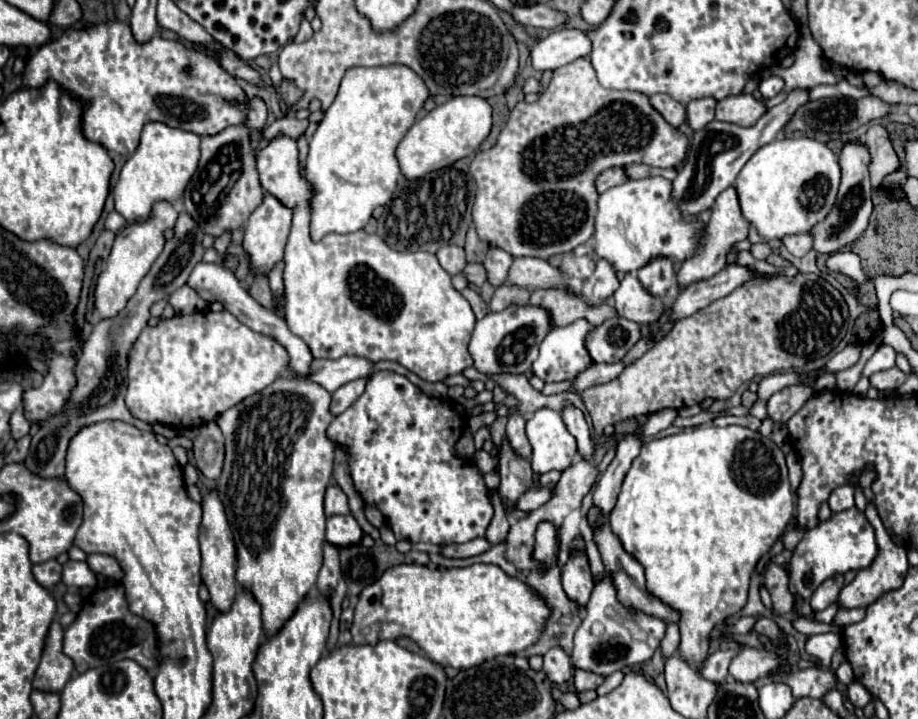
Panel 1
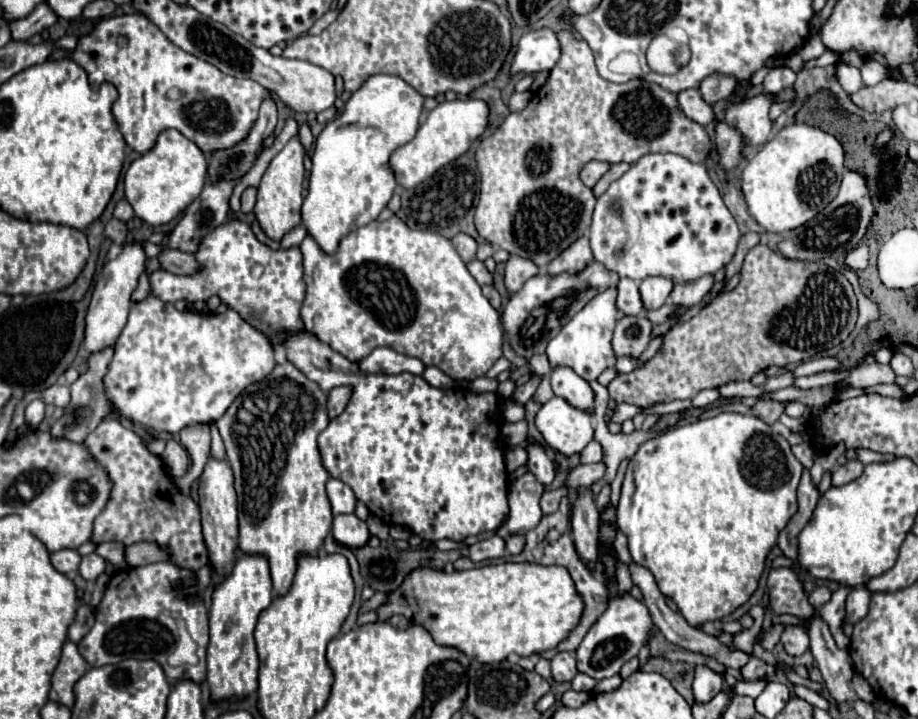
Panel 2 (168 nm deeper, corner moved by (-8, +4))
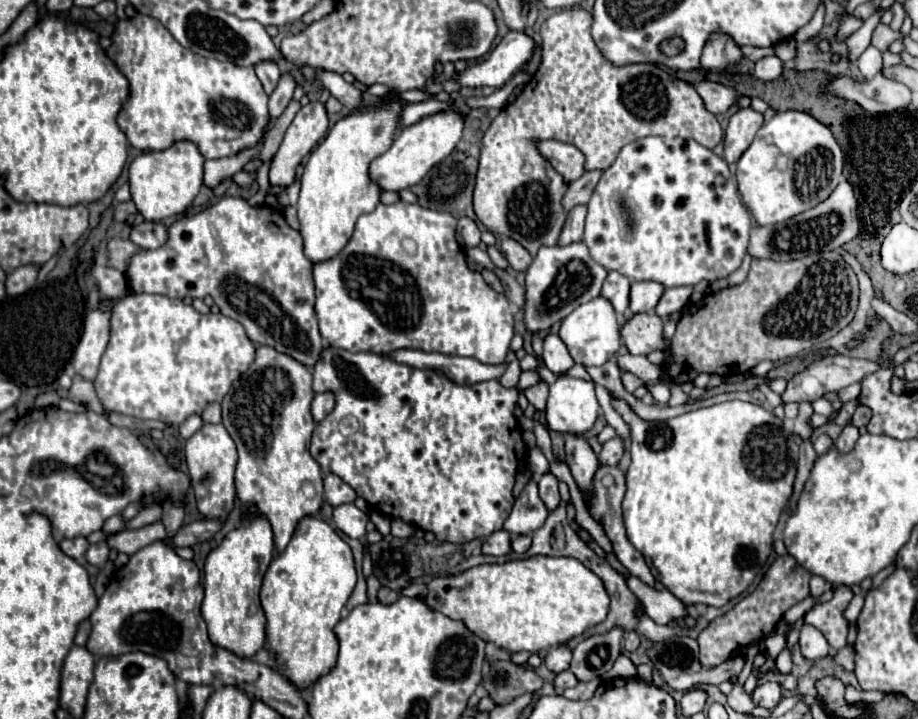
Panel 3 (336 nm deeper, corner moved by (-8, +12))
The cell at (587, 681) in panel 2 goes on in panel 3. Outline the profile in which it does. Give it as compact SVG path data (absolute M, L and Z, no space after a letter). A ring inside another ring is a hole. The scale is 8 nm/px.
M562 671L562 673L558 673L558 675L554 677L554 689L556 689L558 695L562 695L562 691L564 691L566 687L574 687L576 683L578 683L578 679L572 675L572 671Z

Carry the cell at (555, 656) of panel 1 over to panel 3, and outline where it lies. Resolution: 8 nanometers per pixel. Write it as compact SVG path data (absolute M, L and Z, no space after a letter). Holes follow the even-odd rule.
M558 645L558 647L552 647L548 649L546 657L544 657L544 663L550 671L554 673L560 673L560 671L566 671L570 667L570 661L572 661L572 651L566 647L566 645Z

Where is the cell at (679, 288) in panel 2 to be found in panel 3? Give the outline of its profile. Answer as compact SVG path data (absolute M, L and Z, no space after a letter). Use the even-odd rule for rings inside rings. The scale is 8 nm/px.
M674 287L674 289L666 289L660 303L656 305L654 313L658 317L668 317L672 313L678 313L688 301L690 301L690 295L692 295L692 287Z

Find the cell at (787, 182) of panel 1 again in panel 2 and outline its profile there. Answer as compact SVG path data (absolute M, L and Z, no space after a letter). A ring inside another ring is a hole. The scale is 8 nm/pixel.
M794 123L770 139L742 169L742 195L750 215L770 233L792 231L820 213L838 193L844 173L844 151L836 137L822 129Z

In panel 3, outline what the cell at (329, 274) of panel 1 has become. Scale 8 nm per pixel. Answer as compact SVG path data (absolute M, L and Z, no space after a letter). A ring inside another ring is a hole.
M398 201L394 205L384 205L378 203L372 213L366 213L358 219L356 229L348 245L332 259L316 263L314 265L314 283L316 283L316 317L320 323L320 333L326 339L328 345L340 347L346 351L372 351L378 355L386 355L398 349L418 349L426 353L444 353L444 355L458 355L458 357L474 357L482 363L498 365L504 363L506 353L510 349L510 341L514 337L514 317L510 313L510 303L502 293L496 293L492 287L488 287L478 271L470 271L466 265L466 257L462 247L456 243L456 219L448 215L446 211L432 211L426 207L420 207L416 203L404 203ZM404 239L414 239L416 241L416 253L408 255L402 247Z

